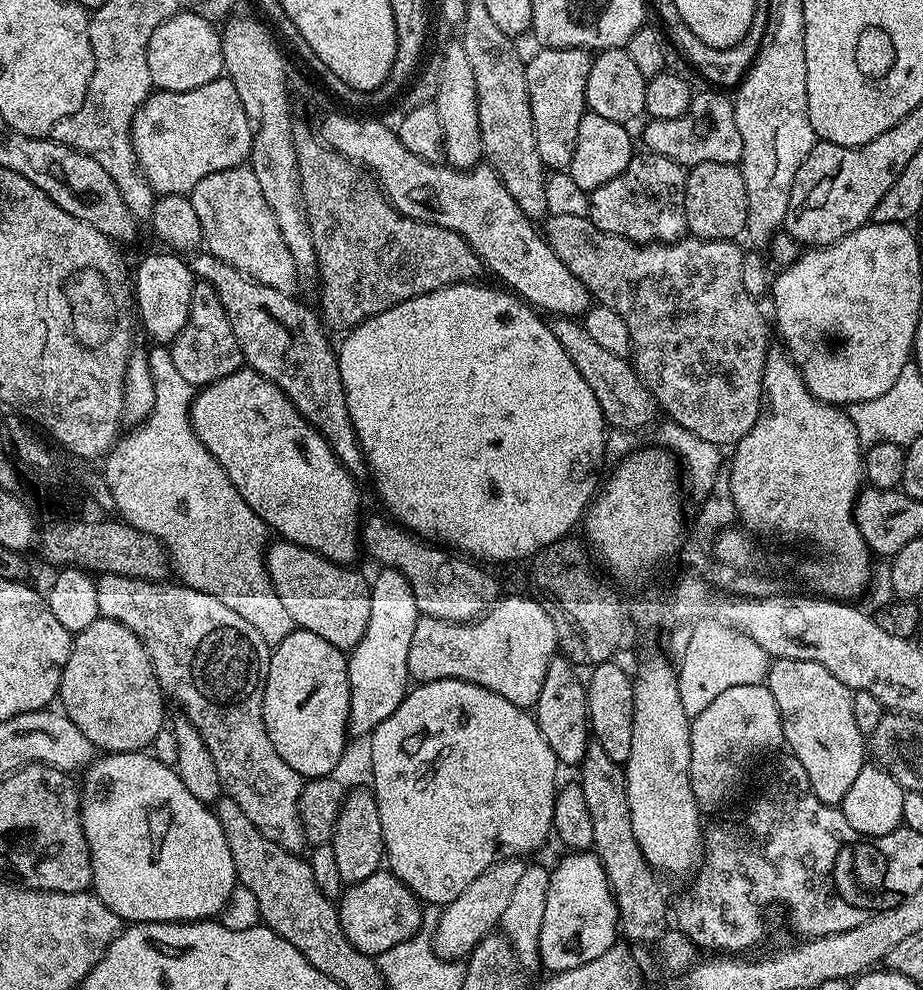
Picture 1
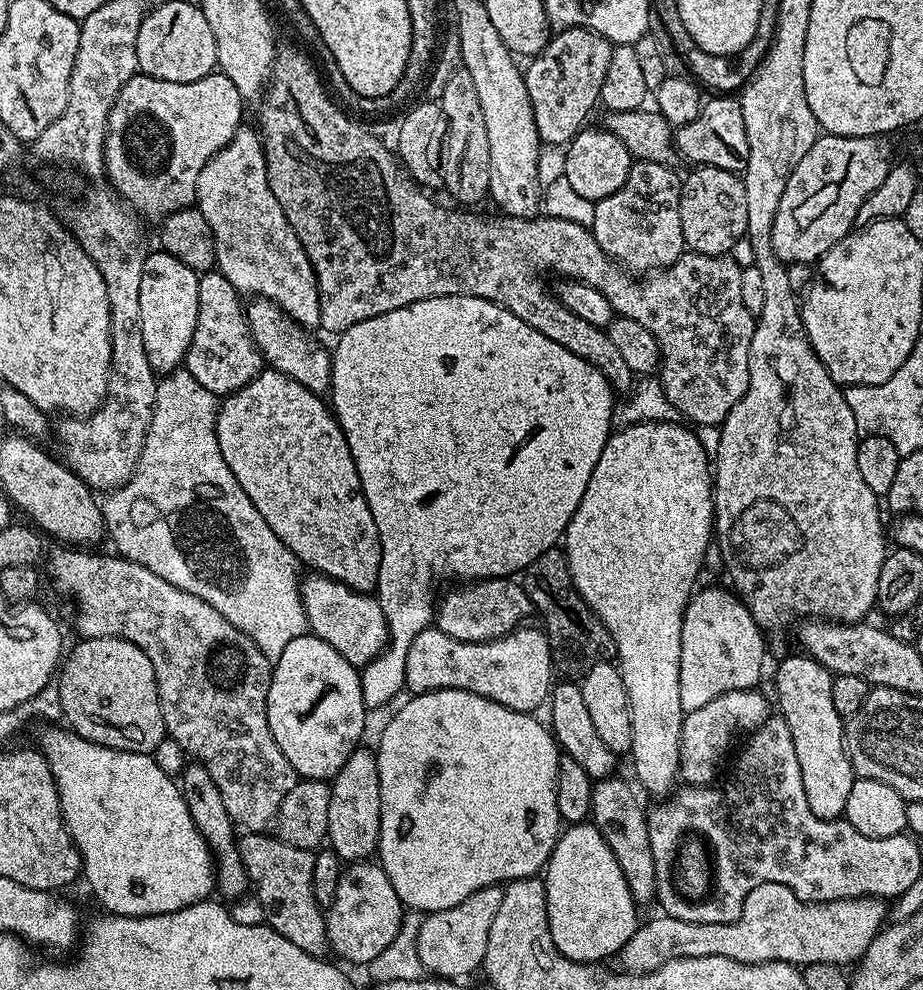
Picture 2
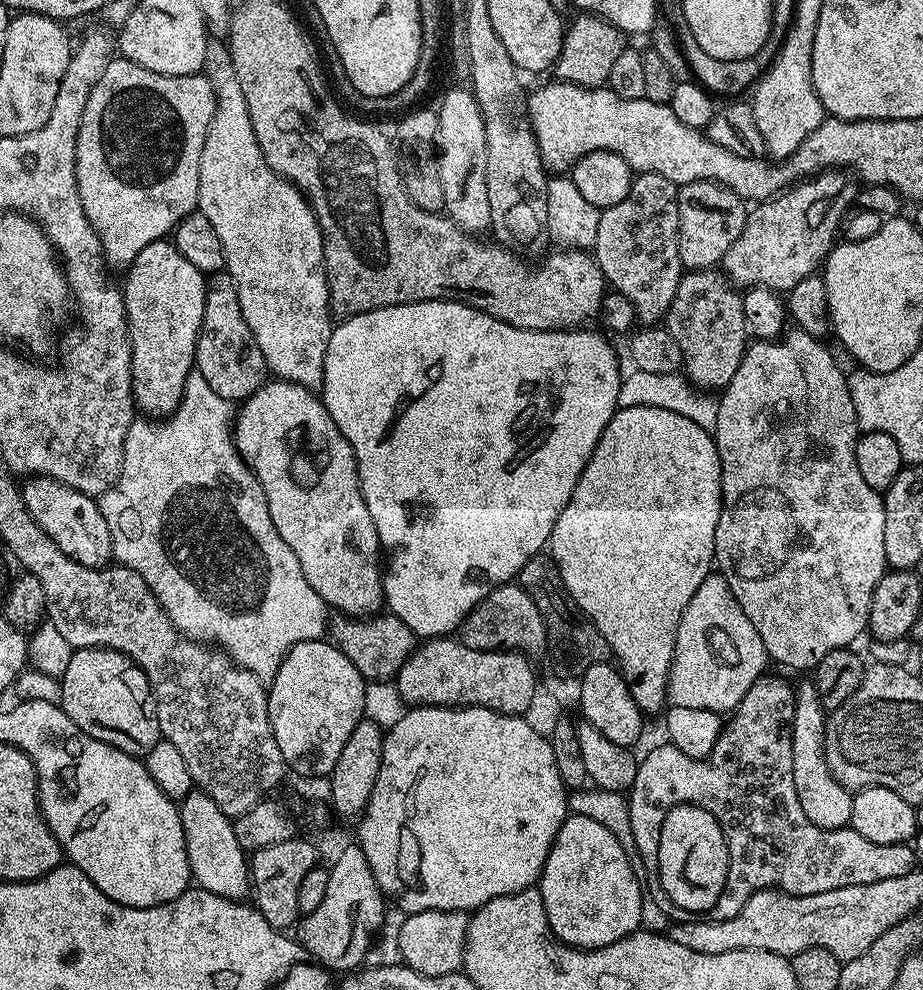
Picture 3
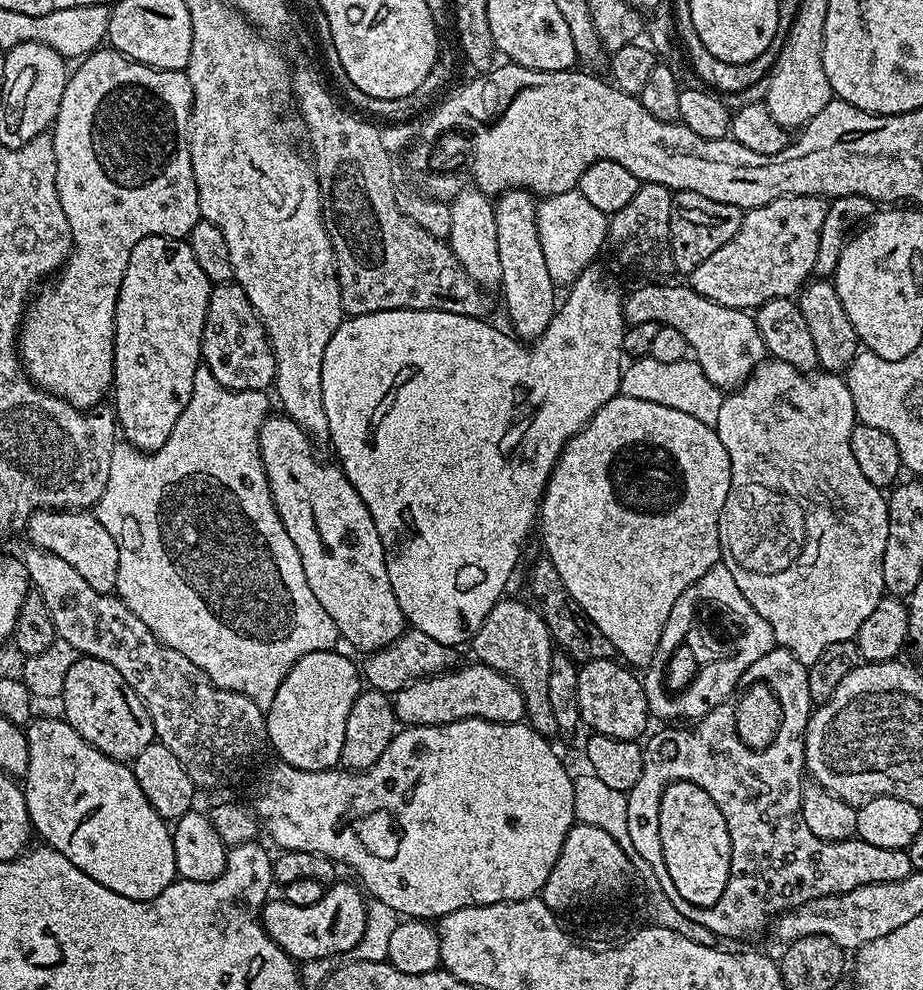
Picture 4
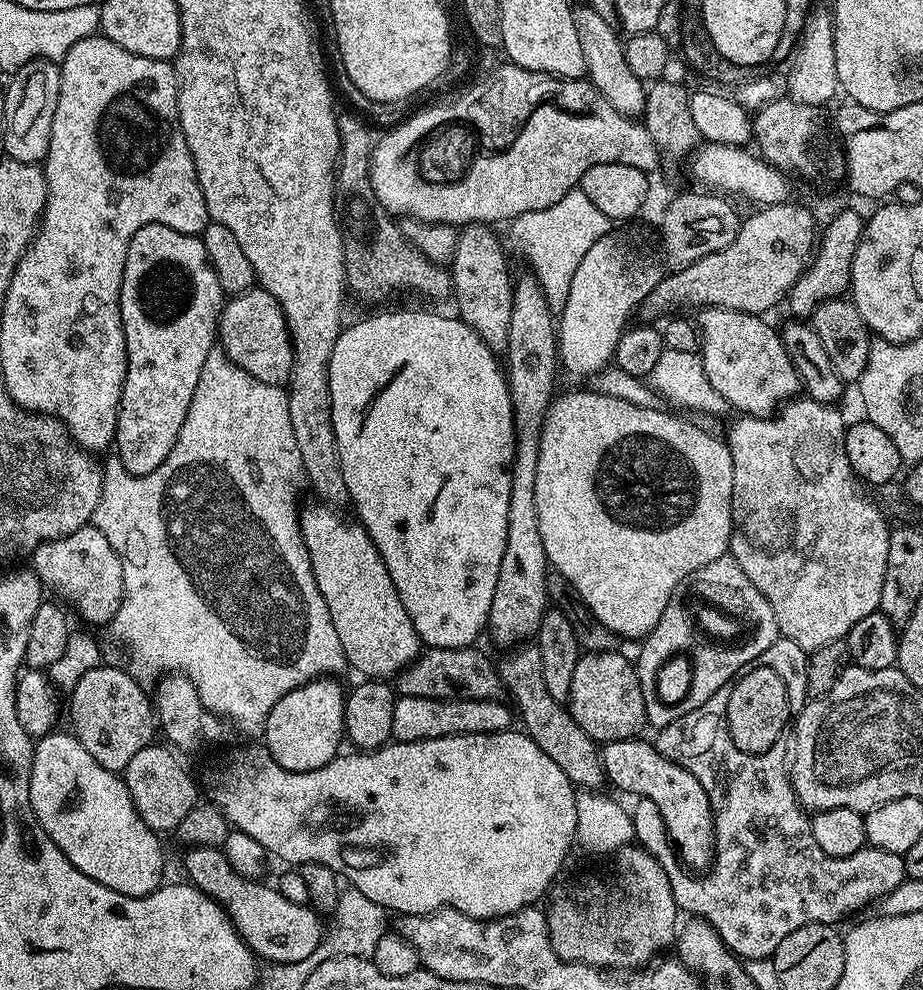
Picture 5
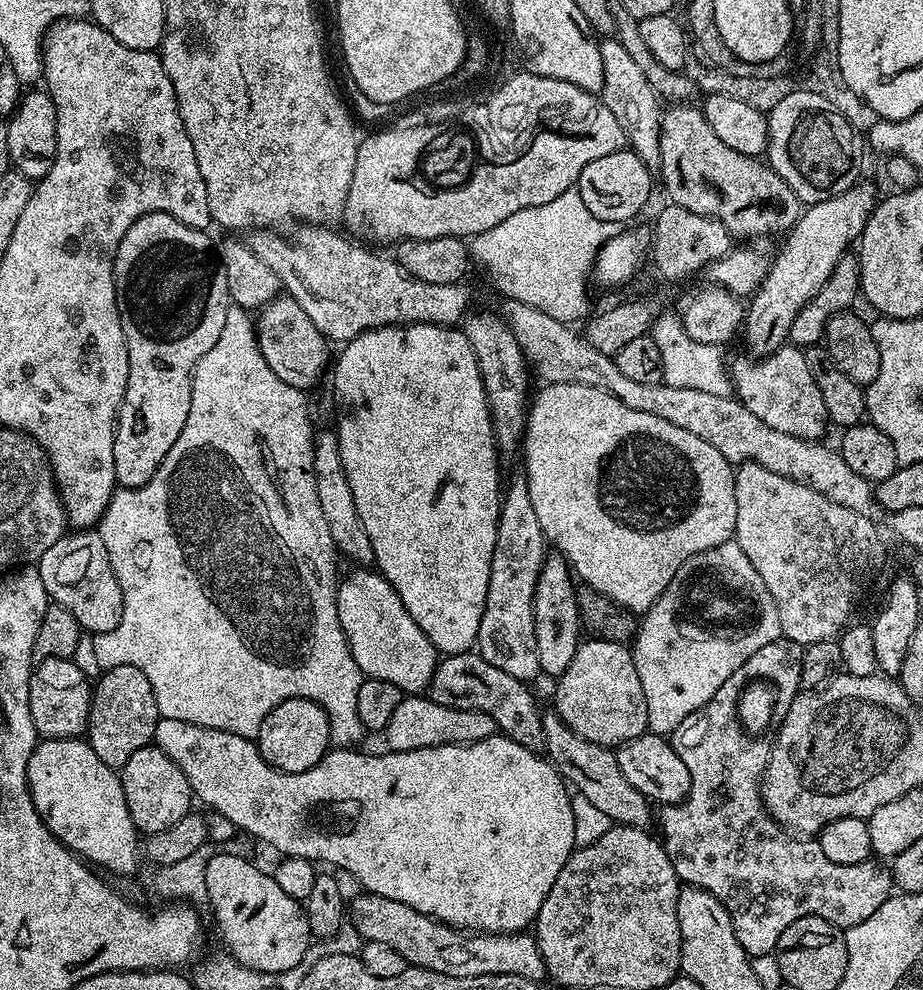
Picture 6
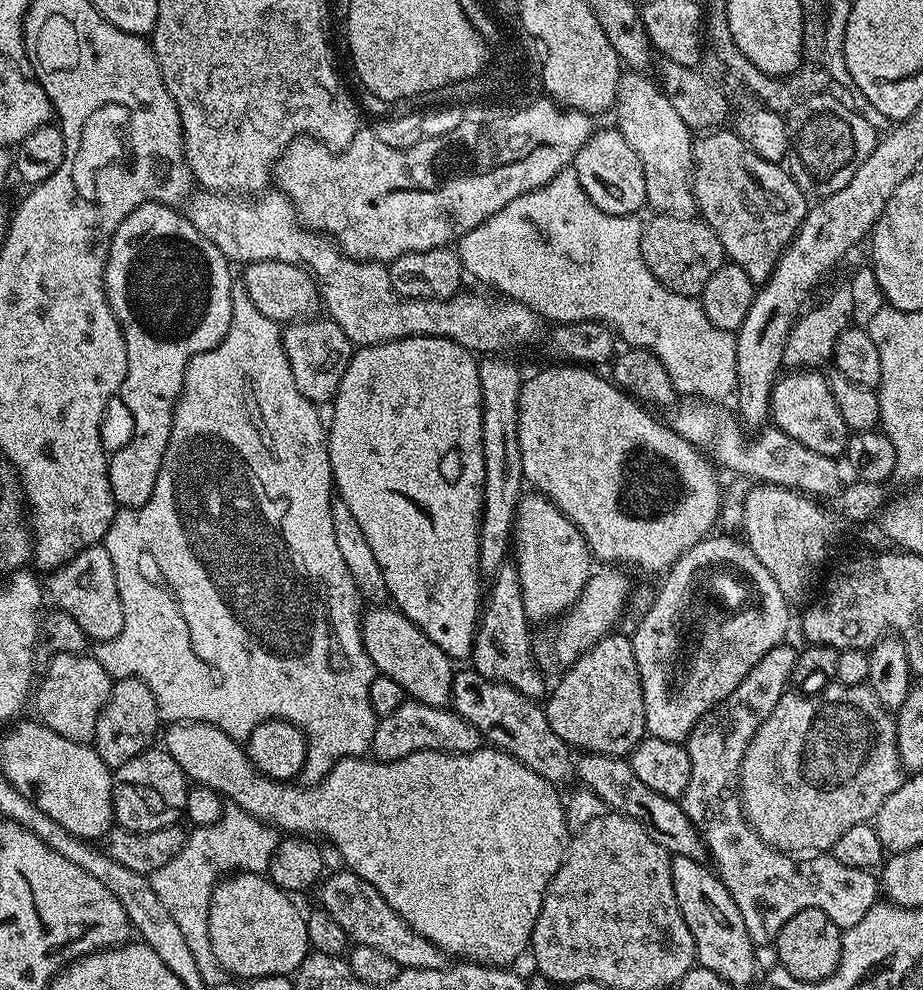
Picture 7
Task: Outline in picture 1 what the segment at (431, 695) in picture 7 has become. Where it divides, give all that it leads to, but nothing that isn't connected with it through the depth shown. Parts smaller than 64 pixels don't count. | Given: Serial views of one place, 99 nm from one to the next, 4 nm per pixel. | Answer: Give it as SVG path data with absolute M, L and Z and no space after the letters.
M241 366L234 374L201 387L192 397L190 415L196 437L214 454L238 494L246 498L277 537L300 544L335 564L351 565L352 559L361 555L362 515L357 477L344 469L326 438L306 422L278 385L252 368Z

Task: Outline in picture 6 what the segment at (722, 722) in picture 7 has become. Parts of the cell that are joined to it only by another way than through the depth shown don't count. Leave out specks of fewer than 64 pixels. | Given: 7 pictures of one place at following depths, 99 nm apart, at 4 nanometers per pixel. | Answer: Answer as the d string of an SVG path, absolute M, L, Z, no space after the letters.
M768 644L762 646L758 654L750 654L750 658L746 658L746 662L742 662L742 666L718 686L710 702L682 718L671 732L672 748L678 758L686 762L686 770L690 770L690 790L688 797L679 804L665 804L659 809L658 824L660 820L662 847L672 860L677 881L714 894L714 898L726 906L734 922L734 934L738 942L742 942L742 950L746 950L749 957L757 958L771 957L782 930L786 930L790 922L798 922L798 918L826 918L826 922L841 930L866 922L866 918L893 895L894 881L891 871L885 865L883 868L880 865L883 863L876 858L854 862L854 866L838 866L838 862L830 862L830 858L822 854L819 839L801 838L789 832L764 809L760 786L768 769L768 759L772 757L772 744L748 744L746 728L736 728L738 721L732 720L736 688L740 688L748 676L768 676Z

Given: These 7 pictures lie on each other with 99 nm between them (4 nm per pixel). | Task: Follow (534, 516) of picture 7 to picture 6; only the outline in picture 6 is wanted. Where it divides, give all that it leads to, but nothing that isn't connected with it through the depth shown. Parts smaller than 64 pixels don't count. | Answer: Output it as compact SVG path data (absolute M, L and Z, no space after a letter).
M552 554L545 559L542 570L540 571L540 577L536 583L536 597L534 598L534 626L536 627L536 637L538 638L538 658L540 659L540 671L546 677L552 676L551 678L559 678L561 674L566 670L566 666L570 666L570 661L574 659L574 654L577 648L580 647L582 643L582 625L580 623L580 605L578 603L577 597L574 595L574 588L572 592L572 580L574 581L574 573L571 568L568 567L568 561L564 559L563 556L559 554Z

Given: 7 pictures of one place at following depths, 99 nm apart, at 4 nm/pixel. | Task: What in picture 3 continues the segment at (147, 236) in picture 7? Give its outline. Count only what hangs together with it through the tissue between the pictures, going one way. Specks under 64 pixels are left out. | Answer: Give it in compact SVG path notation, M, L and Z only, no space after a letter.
M167 239L155 240L146 246L127 265L128 277L122 283L124 305L128 315L128 341L132 347L132 399L145 417L167 418L176 411L184 397L186 378L194 370L196 339L202 326L202 314L206 302L205 273L178 254L175 243Z

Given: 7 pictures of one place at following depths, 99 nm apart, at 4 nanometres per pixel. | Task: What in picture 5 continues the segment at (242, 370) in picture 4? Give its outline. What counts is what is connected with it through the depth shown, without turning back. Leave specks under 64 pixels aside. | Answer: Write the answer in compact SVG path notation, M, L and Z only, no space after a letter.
M253 286L245 292L239 292L220 309L218 344L228 355L230 362L234 362L242 370L246 370L251 376L267 384L283 385L292 372L292 335L288 332L284 311L274 298L274 294L270 294L262 287Z

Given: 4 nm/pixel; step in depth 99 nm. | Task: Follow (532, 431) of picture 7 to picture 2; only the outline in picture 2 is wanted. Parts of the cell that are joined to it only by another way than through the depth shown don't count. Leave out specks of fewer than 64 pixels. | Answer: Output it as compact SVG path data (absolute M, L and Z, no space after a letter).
M643 420L641 424L629 424L627 428L613 431L602 450L602 458L598 458L598 466L594 466L594 474L590 474L590 482L586 485L586 494L582 494L582 502L578 502L578 510L570 518L568 528L562 537L562 551L568 559L568 569L572 575L578 594L590 606L590 610L606 626L616 644L615 659L622 674L622 682L626 682L626 698L630 702L630 722L634 726L634 742L630 759L636 767L636 776L640 779L639 787L653 792L656 798L664 798L677 787L680 774L680 743L682 742L682 726L685 711L682 706L682 690L680 689L680 659L682 658L682 622L688 601L697 587L696 575L704 564L704 555L708 552L708 544L714 540L714 509L712 494L714 491L714 468L710 463L710 455L703 448L697 433L691 427L671 420Z

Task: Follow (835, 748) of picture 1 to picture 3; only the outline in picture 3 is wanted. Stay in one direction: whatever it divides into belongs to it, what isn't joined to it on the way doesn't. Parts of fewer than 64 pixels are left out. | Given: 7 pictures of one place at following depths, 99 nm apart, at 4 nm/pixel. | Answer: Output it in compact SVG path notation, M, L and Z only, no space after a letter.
M811 679L795 685L796 701L794 702L794 718L792 719L792 761L794 762L794 790L798 790L798 803L802 805L802 814L814 822L822 830L838 830L847 828L852 822L853 793L838 782L828 765L828 756L824 752L824 734L826 731L826 710L822 706L822 698L818 698L818 690Z

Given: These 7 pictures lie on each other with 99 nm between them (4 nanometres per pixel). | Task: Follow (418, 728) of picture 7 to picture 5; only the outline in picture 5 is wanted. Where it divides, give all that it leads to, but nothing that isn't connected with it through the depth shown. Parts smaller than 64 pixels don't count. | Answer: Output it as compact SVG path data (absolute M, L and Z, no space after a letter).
M400 696L394 706L392 740L405 744L406 742L418 742L430 738L442 738L443 736L509 731L514 724L514 712L507 703L504 705L499 704L500 702L496 698L487 700L461 700L459 698L435 700L434 698Z

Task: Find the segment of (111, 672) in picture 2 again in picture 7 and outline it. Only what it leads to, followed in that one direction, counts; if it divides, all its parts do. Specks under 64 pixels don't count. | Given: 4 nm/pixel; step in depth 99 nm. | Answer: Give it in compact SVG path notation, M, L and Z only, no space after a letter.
M127 676L125 680L116 680L110 690L106 706L98 714L94 747L96 753L113 770L121 768L130 758L142 754L153 747L155 738L162 728L162 717L154 694L144 680L136 676Z

